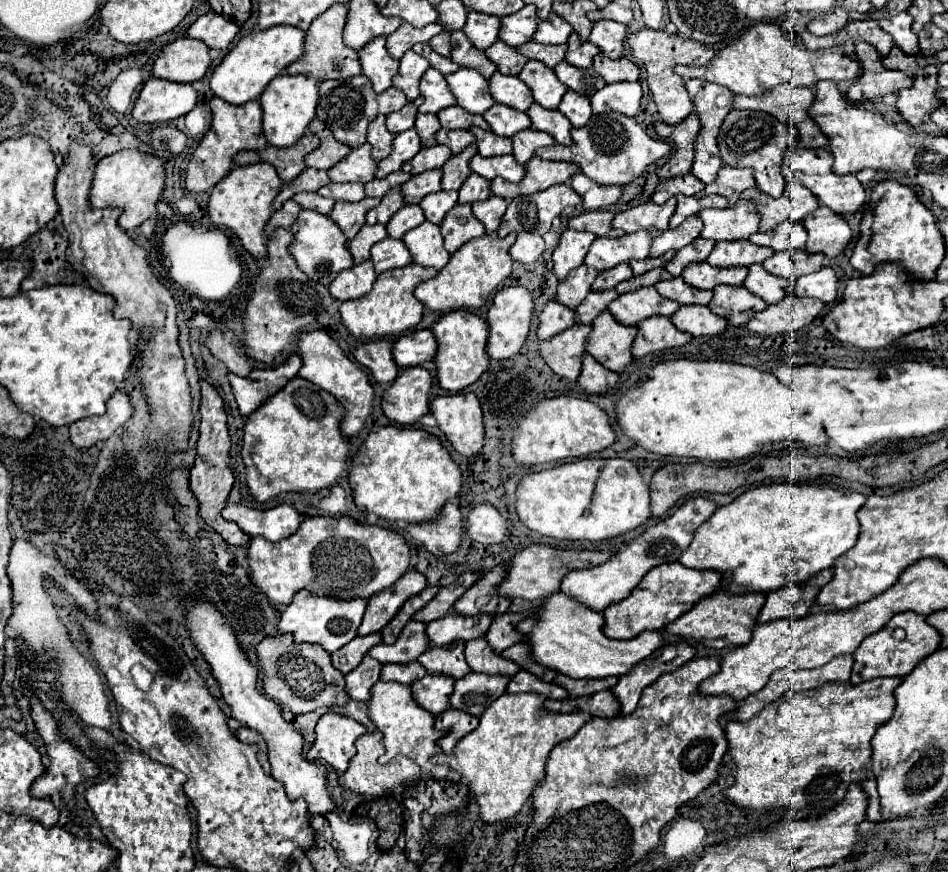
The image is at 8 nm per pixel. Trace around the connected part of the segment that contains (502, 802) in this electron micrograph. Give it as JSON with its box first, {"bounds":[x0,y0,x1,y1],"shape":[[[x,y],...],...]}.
{"bounds":[440,693,590,823],"shape":[[[504,693],[488,705],[480,717],[480,725],[456,745],[452,755],[440,755],[440,763],[458,771],[470,793],[474,793],[484,823],[514,817],[530,793],[544,781],[550,751],[558,743],[574,737],[590,719],[588,713],[548,713],[542,709],[544,701],[546,697],[534,693]]]}

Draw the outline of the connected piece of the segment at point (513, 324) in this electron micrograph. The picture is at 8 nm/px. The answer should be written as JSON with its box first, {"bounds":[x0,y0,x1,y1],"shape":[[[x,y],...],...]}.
{"bounds":[488,287,534,359],"shape":[[[504,287],[496,293],[494,303],[488,311],[488,325],[490,325],[490,339],[488,339],[488,357],[492,359],[510,359],[514,357],[530,331],[534,315],[534,301],[526,287]]]}

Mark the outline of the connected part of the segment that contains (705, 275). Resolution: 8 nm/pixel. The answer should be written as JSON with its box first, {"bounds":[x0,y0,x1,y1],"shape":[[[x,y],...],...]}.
{"bounds":[682,261,748,289],"shape":[[[706,261],[690,265],[684,269],[682,279],[690,287],[696,289],[714,289],[716,285],[734,285],[740,287],[748,275],[746,267],[736,267],[736,269],[714,269]]]}

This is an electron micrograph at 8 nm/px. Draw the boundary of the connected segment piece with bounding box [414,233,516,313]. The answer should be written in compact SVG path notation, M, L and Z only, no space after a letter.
M514 233L504 239L494 237L494 235L472 239L450 257L448 265L434 279L420 283L414 289L414 297L424 307L438 313L450 313L458 309L478 309L486 305L488 295L512 273L512 257L508 249L512 247L514 241L516 241Z

